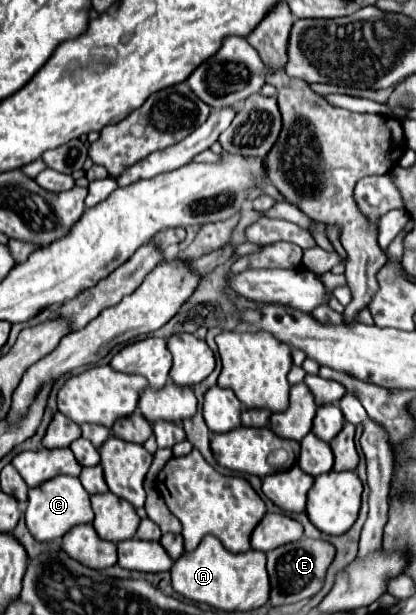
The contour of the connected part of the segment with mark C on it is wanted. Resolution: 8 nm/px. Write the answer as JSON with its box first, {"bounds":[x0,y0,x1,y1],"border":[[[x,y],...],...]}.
{"bounds":[25,476,93,542],"border":[[[55,476],[37,488],[29,490],[29,506],[25,510],[25,520],[31,536],[39,542],[49,542],[55,538],[63,538],[73,526],[93,522],[93,510],[89,504],[89,494],[79,482],[79,478],[71,476]]]}

